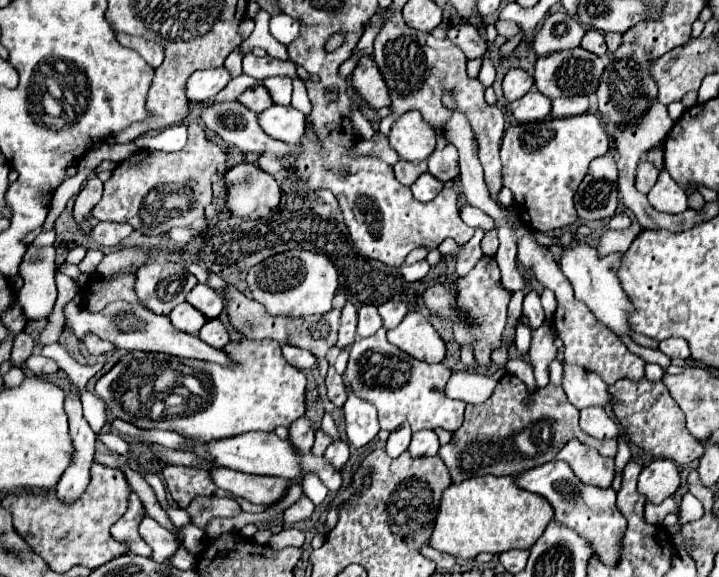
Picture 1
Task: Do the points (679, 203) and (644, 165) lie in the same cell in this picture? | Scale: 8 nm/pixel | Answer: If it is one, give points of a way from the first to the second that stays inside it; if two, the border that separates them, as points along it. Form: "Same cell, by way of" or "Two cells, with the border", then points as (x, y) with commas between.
Two cells, with the border (647, 194), (650, 192), (650, 189), (652, 189), (652, 187), (656, 184), (656, 181), (659, 177), (659, 170)

